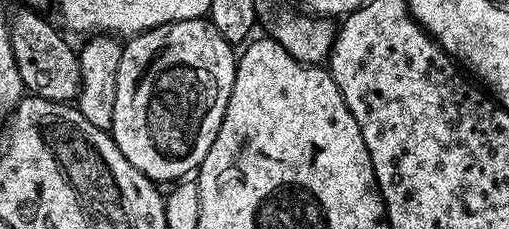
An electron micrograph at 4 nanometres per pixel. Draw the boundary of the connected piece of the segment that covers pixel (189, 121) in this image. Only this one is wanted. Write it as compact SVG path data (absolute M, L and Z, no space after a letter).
M195 17L129 36L123 47L122 59L118 63L114 123L110 130L118 151L122 151L122 155L142 171L142 175L157 183L175 183L195 174L202 159L206 159L206 151L210 151L210 143L214 143L214 135L218 135L218 127L222 127L226 115L226 103L234 87L238 60L233 46L222 39L212 21Z

